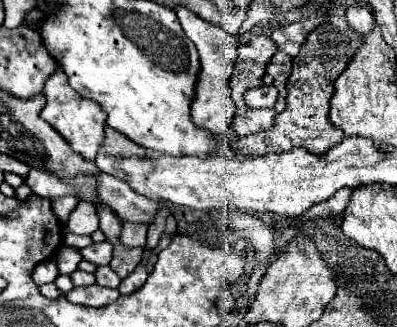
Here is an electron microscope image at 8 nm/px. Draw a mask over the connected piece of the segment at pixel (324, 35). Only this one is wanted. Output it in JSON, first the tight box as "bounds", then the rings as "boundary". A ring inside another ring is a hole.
{"bounds":[223,17,359,155],"boundary":[[[331,17],[331,23],[317,27],[303,43],[299,55],[293,59],[293,71],[287,81],[287,109],[279,113],[275,125],[263,133],[235,137],[225,135],[223,143],[229,143],[233,151],[247,155],[255,153],[281,153],[293,147],[305,147],[309,153],[325,153],[331,145],[343,141],[343,131],[329,121],[329,99],[333,97],[335,77],[347,67],[355,49],[359,49],[359,35],[347,25],[345,17]],[[331,25],[331,27],[329,27]],[[263,135],[263,137],[261,137]]]}

